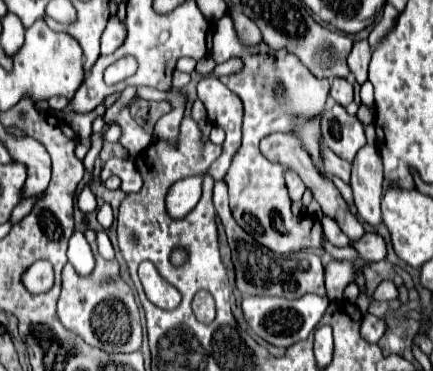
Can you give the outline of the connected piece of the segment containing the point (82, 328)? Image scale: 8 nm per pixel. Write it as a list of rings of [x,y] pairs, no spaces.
[[[86,229],[84,235],[92,247],[96,267],[88,277],[80,277],[72,265],[64,267],[62,293],[58,299],[58,319],[68,331],[82,337],[90,347],[102,349],[106,353],[138,351],[142,345],[142,325],[140,325],[140,313],[138,313],[138,305],[134,301],[134,293],[122,279],[116,279],[112,283],[102,283],[102,279],[106,279],[106,275],[110,275],[110,279],[114,275],[120,275],[118,261],[116,259],[106,261],[98,255],[96,233],[92,229]]]

